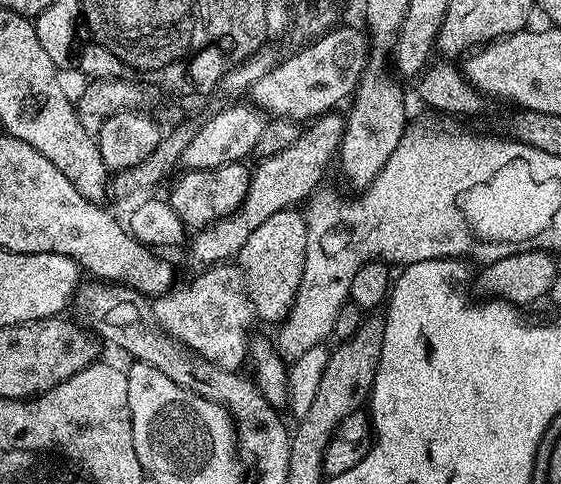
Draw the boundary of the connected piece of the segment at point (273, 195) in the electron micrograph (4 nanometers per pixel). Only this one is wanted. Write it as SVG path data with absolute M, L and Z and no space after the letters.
M337 111L324 113L308 127L302 128L299 139L295 139L291 147L279 151L279 155L271 155L256 162L257 169L255 165L241 206L230 217L219 219L214 225L206 225L204 229L192 234L194 237L189 245L189 253L201 267L232 262L255 227L261 226L266 219L271 219L275 211L300 206L301 200L304 202L314 196L319 187L317 184L325 175L325 168L332 159L334 162L341 147L345 117L339 114Z

